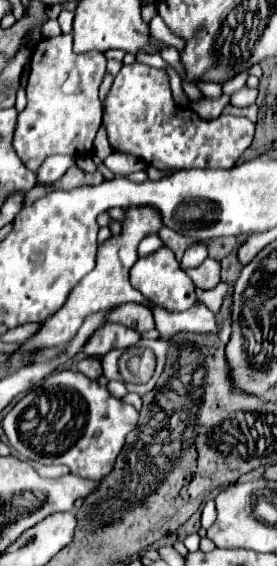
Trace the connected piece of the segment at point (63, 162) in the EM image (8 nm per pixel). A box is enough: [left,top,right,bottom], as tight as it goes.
[35,156,75,186]

